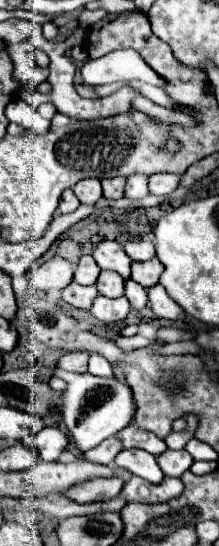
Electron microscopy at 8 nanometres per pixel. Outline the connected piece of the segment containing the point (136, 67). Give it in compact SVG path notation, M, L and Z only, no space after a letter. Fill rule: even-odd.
M115 50L97 60L87 60L87 68L81 66L81 76L91 86L111 82L127 84L129 80L141 80L163 88L163 78L159 78L135 50Z

